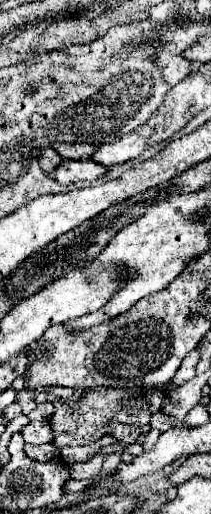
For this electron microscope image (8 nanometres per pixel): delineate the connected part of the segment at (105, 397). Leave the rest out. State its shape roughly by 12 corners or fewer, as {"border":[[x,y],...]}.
{"border":[[161,389],[85,391],[55,401],[53,445],[89,445],[109,421],[145,425],[163,409]]}

